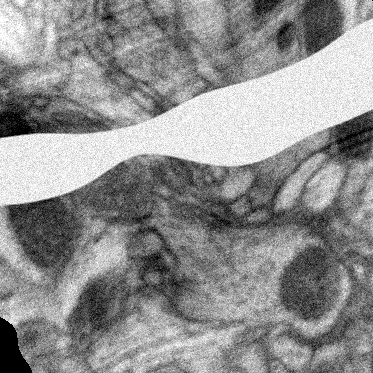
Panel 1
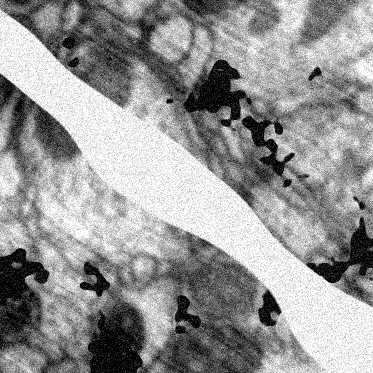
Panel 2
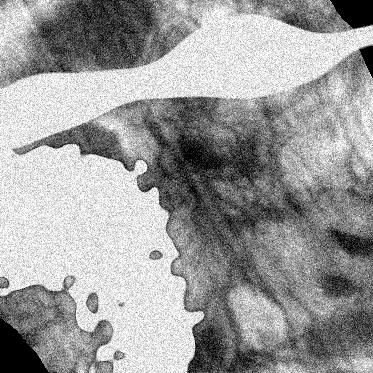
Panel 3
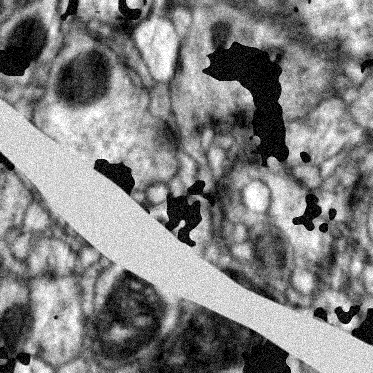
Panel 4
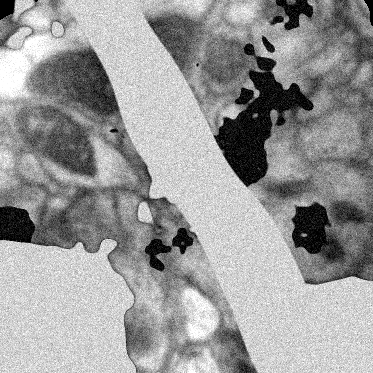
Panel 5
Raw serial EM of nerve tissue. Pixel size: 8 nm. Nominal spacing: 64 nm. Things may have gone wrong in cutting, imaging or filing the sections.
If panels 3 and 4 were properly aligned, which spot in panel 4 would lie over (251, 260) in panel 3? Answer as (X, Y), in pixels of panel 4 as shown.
(187, 89)

